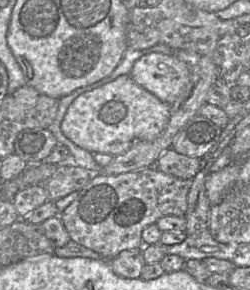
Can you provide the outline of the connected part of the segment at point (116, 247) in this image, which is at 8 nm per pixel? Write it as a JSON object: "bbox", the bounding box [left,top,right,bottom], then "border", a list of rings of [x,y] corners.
{"bbox":[60,166,192,259],"border":[[[155,166],[118,175],[97,174],[78,192],[77,198],[60,214],[60,218],[71,240],[97,252],[103,259],[113,259],[122,251],[143,247],[143,230],[161,217],[185,216],[192,181],[165,174]]]}

